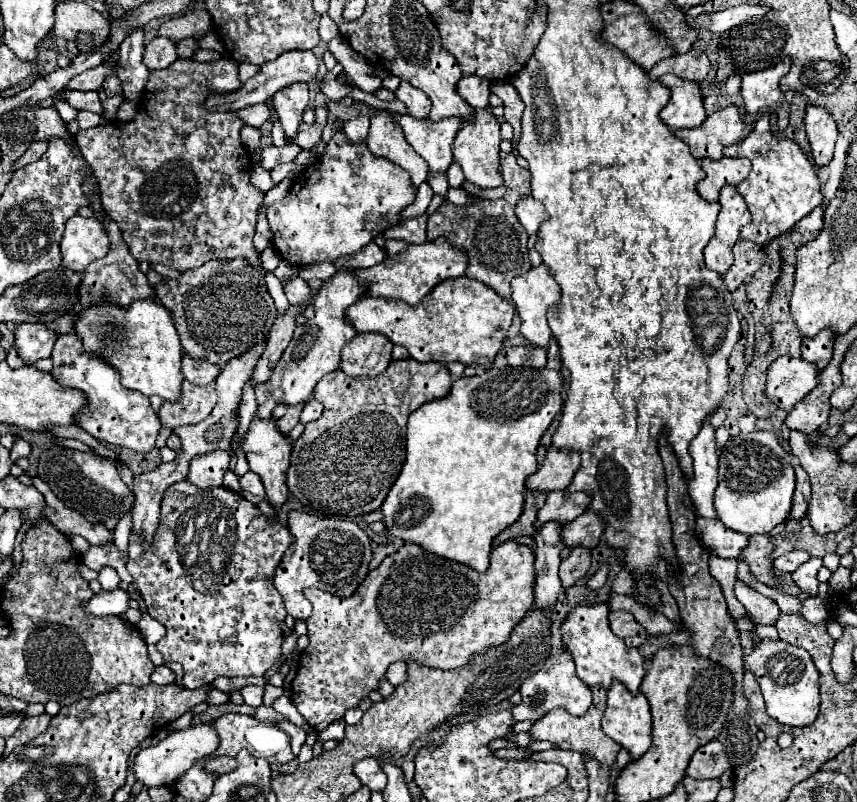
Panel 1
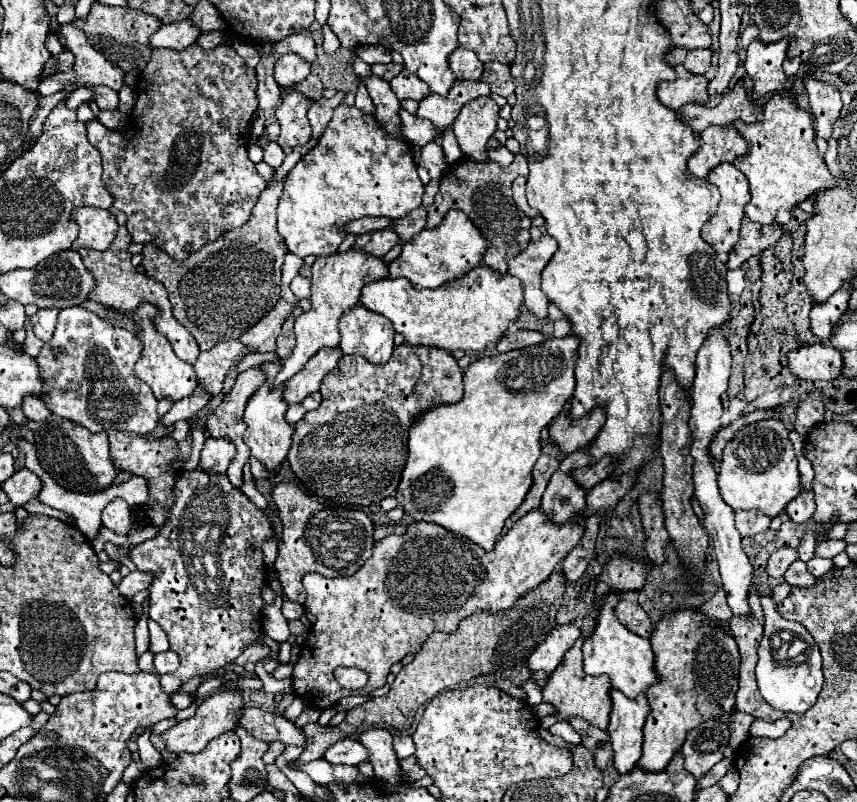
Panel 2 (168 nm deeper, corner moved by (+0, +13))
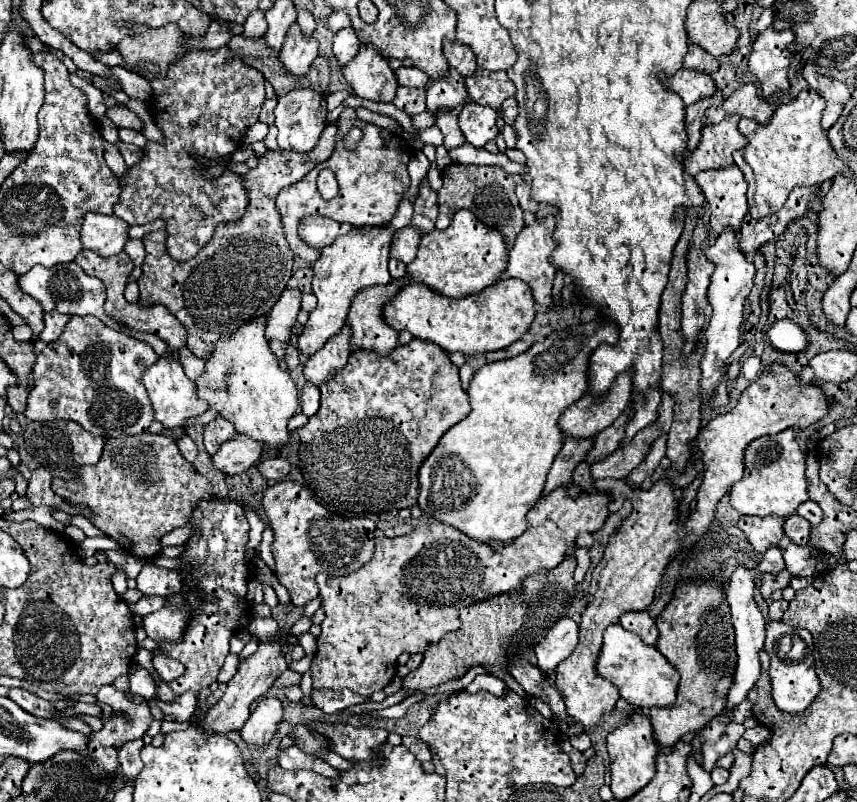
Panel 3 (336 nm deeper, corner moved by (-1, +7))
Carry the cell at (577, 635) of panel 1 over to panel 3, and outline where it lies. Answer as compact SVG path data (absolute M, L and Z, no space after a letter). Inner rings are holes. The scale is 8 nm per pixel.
M619 623L617 625L609 625L605 629L605 635L603 635L603 647L601 647L601 653L597 657L597 663L595 663L595 669L601 677L609 679L617 689L619 689L619 695L629 701L633 707L637 709L649 709L649 707L667 707L675 701L675 693L677 693L677 683L679 683L679 673L669 665L669 661L655 649L655 647L649 647L645 645L635 633L629 633L625 631Z

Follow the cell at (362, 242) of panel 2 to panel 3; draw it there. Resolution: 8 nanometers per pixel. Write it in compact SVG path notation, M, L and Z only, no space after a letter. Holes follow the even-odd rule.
M403 227L403 229L395 231L393 241L391 241L391 257L399 259L403 263L411 263L417 253L419 239L421 239L421 233L417 229Z

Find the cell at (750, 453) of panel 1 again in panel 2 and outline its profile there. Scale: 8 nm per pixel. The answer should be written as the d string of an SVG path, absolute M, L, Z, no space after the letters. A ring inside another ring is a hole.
M768 419L742 427L732 443L728 443L728 447L724 449L724 459L718 473L718 487L722 499L734 511L760 509L772 517L782 513L784 507L800 493L798 461L784 423L778 419Z

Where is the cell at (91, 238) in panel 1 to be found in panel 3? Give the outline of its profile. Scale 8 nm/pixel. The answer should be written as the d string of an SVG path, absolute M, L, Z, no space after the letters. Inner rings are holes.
M87 213L81 227L81 243L101 257L111 257L123 251L123 245L129 239L127 229L129 225L115 215Z

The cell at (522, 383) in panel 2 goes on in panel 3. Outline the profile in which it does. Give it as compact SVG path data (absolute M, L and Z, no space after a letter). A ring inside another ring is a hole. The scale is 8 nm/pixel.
M595 319L591 323L581 323L551 333L545 343L535 343L517 357L481 367L473 375L467 389L471 399L471 413L441 437L431 455L425 459L423 467L419 467L417 505L421 511L439 523L453 525L461 533L485 545L493 541L507 543L519 537L525 531L525 515L541 497L545 475L555 459L555 453L563 445L557 419L569 405L585 395L587 365L593 349L605 341L617 343L617 335L619 331L613 323Z

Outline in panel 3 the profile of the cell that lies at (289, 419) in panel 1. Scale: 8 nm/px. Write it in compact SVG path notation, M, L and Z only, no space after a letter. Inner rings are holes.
M343 327L337 337L331 337L307 363L303 369L303 375L309 383L319 387L325 381L333 379L333 373L337 373L341 367L345 367L349 359L349 327Z

